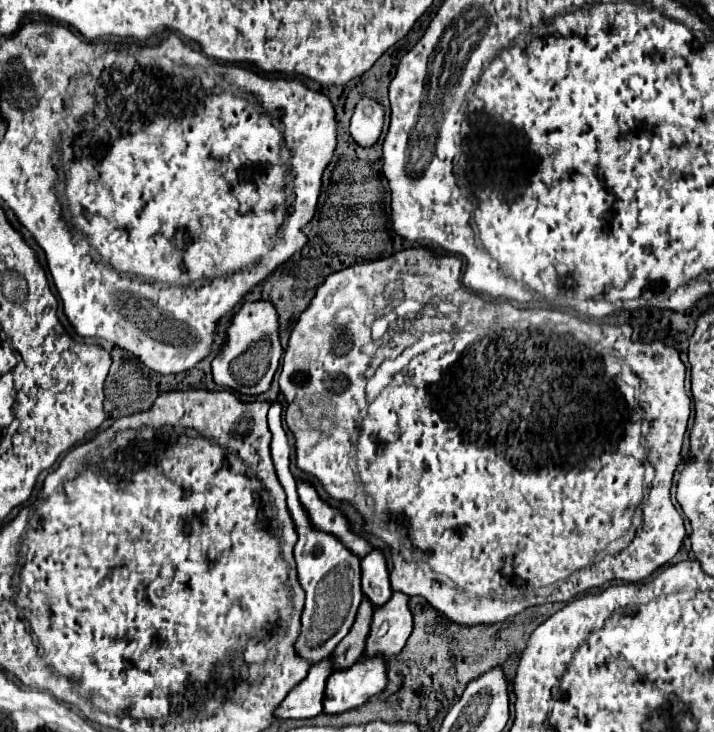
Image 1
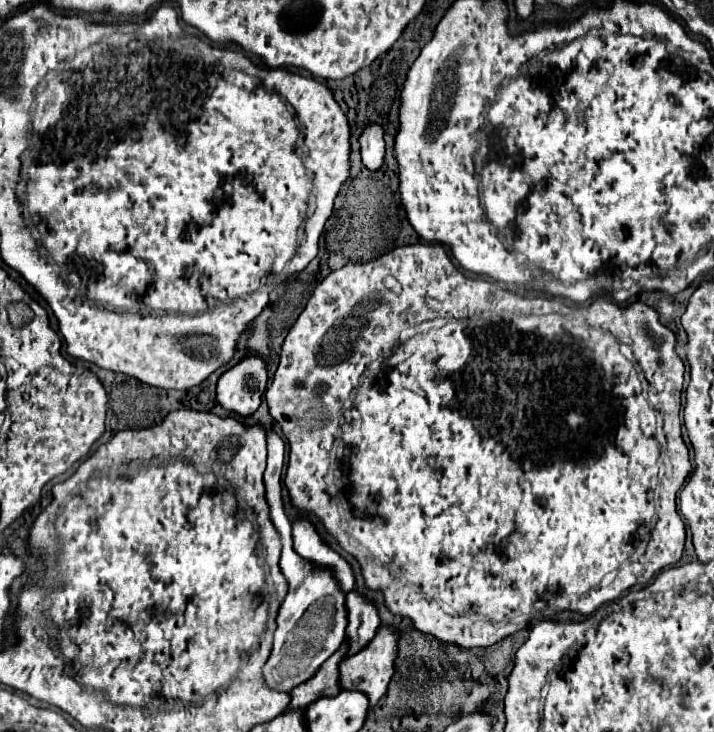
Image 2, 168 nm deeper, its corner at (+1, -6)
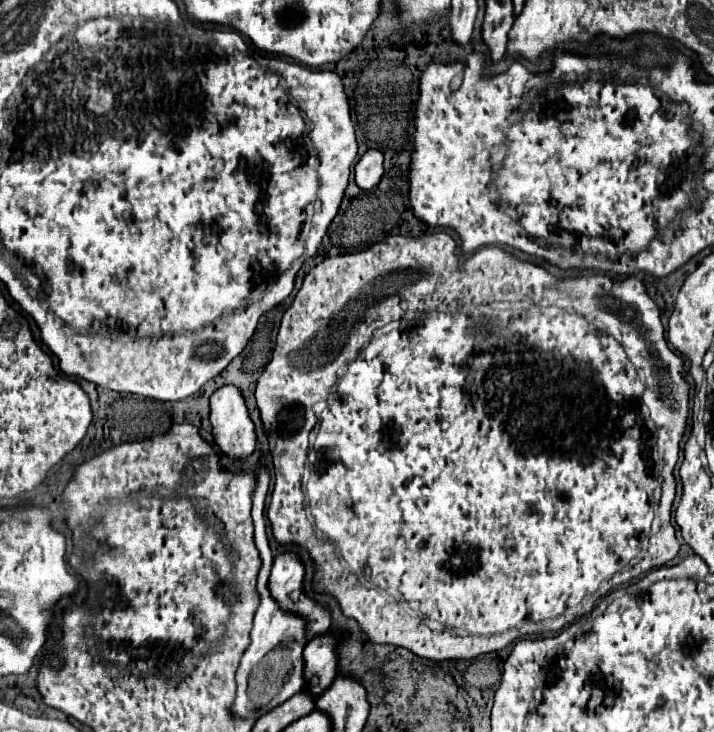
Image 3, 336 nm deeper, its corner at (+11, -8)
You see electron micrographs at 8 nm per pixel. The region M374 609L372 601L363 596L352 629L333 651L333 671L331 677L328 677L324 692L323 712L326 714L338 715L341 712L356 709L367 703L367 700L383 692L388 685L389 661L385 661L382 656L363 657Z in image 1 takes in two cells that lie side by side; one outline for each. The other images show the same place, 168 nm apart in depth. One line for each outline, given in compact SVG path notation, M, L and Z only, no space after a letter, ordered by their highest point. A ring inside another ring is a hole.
M363 596L352 629L333 651L333 669L347 669L363 657L374 609L372 601Z
M382 656L362 657L347 669L333 669L324 692L323 712L338 715L364 705L367 700L383 692L388 685L388 663Z

